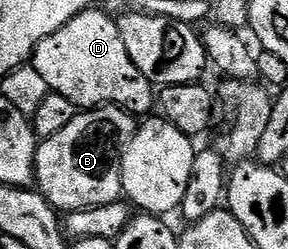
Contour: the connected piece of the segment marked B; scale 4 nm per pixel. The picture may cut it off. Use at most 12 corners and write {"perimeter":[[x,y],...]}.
{"perimeter":[[116,105],[37,146],[35,188],[62,214],[122,200],[137,134]]}

